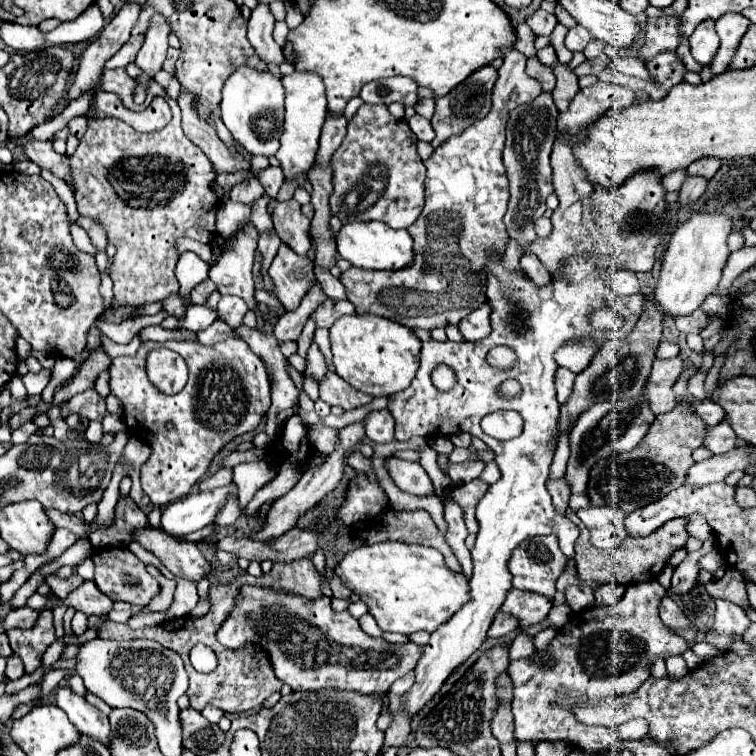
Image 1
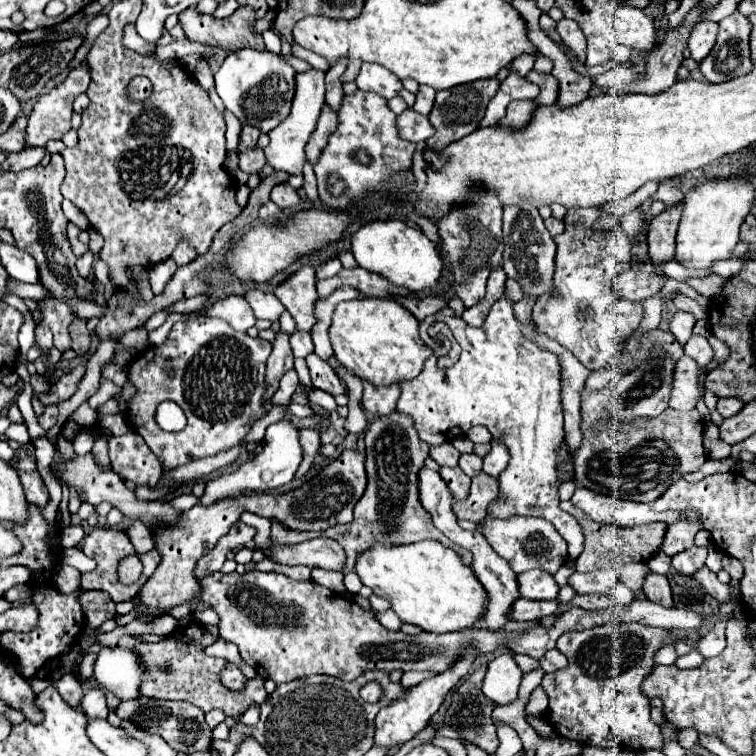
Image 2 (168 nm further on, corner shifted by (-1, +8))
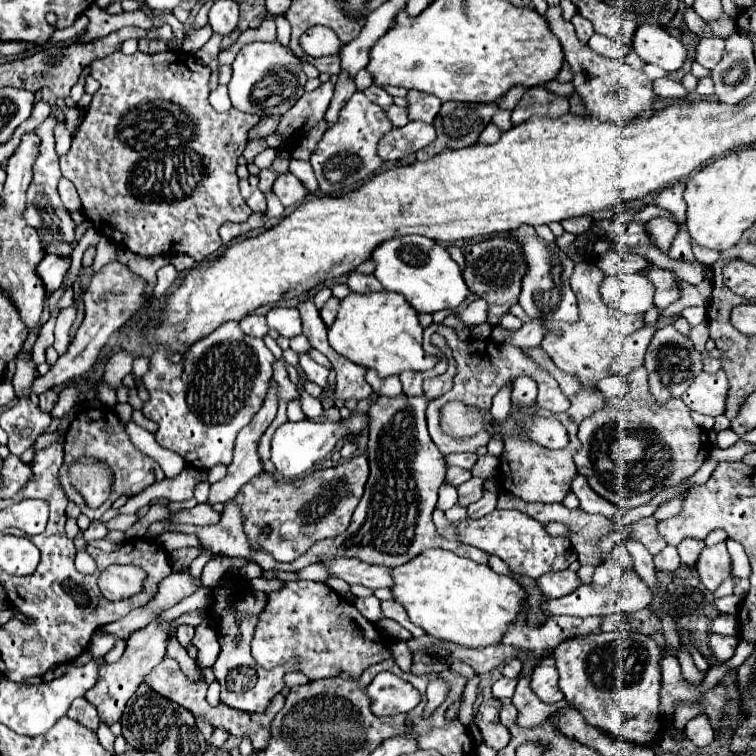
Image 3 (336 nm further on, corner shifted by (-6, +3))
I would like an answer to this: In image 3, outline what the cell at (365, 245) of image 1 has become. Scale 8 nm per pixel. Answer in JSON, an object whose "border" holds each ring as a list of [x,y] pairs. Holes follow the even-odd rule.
{"border":[[[396,236],[390,238],[378,248],[374,248],[370,260],[376,264],[374,276],[388,292],[402,294],[418,312],[438,312],[438,310],[454,310],[466,296],[468,286],[460,276],[458,264],[450,258],[446,248],[424,236]]]}

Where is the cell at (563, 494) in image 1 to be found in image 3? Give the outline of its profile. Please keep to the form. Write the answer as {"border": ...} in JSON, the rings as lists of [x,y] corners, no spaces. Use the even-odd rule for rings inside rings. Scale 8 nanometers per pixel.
{"border":[[[606,376],[598,380],[598,390],[602,390],[606,396],[624,396],[628,390],[628,382],[624,376]]]}

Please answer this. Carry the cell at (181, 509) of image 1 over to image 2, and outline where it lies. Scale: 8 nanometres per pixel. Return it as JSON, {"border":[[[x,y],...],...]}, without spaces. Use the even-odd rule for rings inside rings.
{"border":[[[283,419],[279,423],[269,425],[261,445],[263,445],[263,451],[253,461],[241,465],[237,471],[225,473],[225,475],[209,481],[205,487],[205,493],[201,497],[201,505],[209,505],[209,503],[213,503],[217,499],[225,499],[229,495],[243,495],[245,491],[257,491],[257,493],[271,491],[271,489],[277,489],[277,487],[289,483],[295,477],[295,473],[303,461],[303,447],[299,443],[299,429],[293,425],[291,419]]]}

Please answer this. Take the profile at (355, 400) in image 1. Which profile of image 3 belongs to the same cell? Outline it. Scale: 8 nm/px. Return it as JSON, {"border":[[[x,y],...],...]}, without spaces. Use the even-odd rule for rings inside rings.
{"border":[[[302,354],[302,356],[300,356],[300,368],[304,370],[304,374],[306,374],[306,378],[308,378],[310,382],[318,384],[320,388],[326,388],[326,384],[328,384],[328,370],[326,370],[324,366],[316,364],[310,356]]]}

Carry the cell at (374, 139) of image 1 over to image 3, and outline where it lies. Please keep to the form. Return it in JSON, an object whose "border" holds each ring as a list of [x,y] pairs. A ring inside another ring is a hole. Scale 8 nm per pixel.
{"border":[[[354,92],[354,96],[340,110],[340,118],[334,128],[328,128],[312,152],[310,164],[314,168],[318,186],[322,194],[340,196],[348,186],[368,180],[376,170],[382,168],[384,160],[378,156],[378,140],[392,128],[390,118],[384,108],[366,100],[364,92]]]}

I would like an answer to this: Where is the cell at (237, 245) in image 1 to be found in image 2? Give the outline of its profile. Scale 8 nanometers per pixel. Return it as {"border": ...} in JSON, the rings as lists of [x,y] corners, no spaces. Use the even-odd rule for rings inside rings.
{"border":[[[251,289],[247,293],[247,301],[255,311],[257,319],[267,319],[267,321],[279,321],[279,317],[283,315],[285,307],[281,305],[281,301],[275,295],[265,295],[259,289]]]}

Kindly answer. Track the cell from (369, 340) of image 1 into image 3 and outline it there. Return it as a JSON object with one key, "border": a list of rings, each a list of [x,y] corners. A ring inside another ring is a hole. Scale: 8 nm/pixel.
{"border":[[[386,290],[374,294],[348,294],[340,302],[334,324],[328,328],[328,340],[338,354],[366,370],[376,370],[382,378],[400,376],[408,370],[424,372],[440,362],[440,358],[426,354],[422,348],[422,326],[414,308],[410,308],[402,296]]]}

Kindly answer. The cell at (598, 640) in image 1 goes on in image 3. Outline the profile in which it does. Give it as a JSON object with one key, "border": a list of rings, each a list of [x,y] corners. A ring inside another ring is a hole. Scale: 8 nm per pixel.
{"border":[[[598,632],[586,634],[578,638],[570,638],[562,642],[552,656],[556,658],[556,666],[560,672],[558,686],[564,698],[584,716],[586,724],[598,728],[604,734],[614,738],[624,738],[630,744],[650,746],[658,732],[662,730],[662,720],[658,720],[658,692],[660,692],[660,660],[662,650],[660,646],[646,634],[640,632]]]}

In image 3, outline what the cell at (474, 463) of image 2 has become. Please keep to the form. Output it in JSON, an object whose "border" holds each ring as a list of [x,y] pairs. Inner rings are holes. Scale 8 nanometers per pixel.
{"border":[[[470,478],[468,482],[458,486],[458,506],[468,506],[470,502],[476,502],[484,492],[484,480],[482,478]]]}

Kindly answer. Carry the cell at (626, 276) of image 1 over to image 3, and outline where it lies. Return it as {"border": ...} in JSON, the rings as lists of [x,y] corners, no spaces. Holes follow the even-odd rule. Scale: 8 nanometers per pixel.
{"border":[[[618,274],[604,278],[602,302],[624,314],[644,314],[654,306],[654,284],[644,274]]]}

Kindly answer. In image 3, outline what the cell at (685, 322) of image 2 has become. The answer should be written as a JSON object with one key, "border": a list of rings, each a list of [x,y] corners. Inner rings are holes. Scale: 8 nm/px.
{"border":[[[690,306],[682,310],[682,316],[688,320],[690,326],[698,326],[702,322],[706,322],[706,308],[702,306]]]}

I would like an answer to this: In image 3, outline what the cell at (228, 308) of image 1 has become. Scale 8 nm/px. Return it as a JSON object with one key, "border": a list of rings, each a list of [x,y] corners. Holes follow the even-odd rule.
{"border":[[[248,314],[240,320],[240,328],[244,334],[248,336],[256,336],[256,338],[264,338],[266,332],[268,332],[268,326],[266,326],[266,318],[260,316],[260,314]]]}

